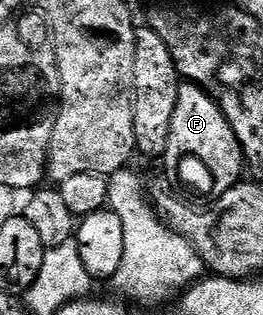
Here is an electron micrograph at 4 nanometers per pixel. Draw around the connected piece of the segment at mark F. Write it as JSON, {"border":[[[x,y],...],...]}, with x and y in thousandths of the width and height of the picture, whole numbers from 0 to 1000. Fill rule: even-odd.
{"border":[[[726,263],[688,267],[677,289],[677,340],[662,340],[662,378],[646,390],[646,454],[616,502],[624,549],[646,571],[684,562],[684,521],[711,498],[749,498],[791,546],[791,578],[760,600],[764,641],[802,644],[825,625],[859,619],[920,568],[932,546],[928,483],[913,476],[905,441],[859,378],[859,365],[821,337],[821,321],[783,292]]]}

